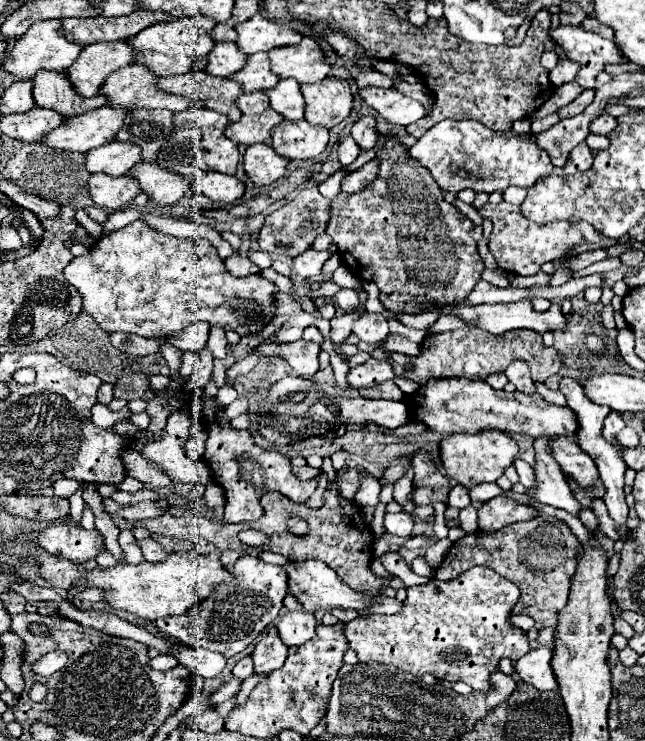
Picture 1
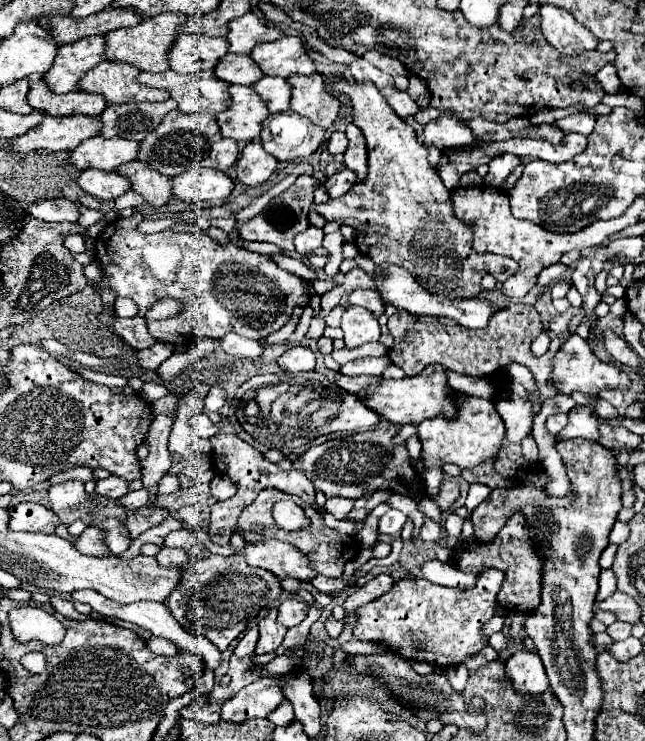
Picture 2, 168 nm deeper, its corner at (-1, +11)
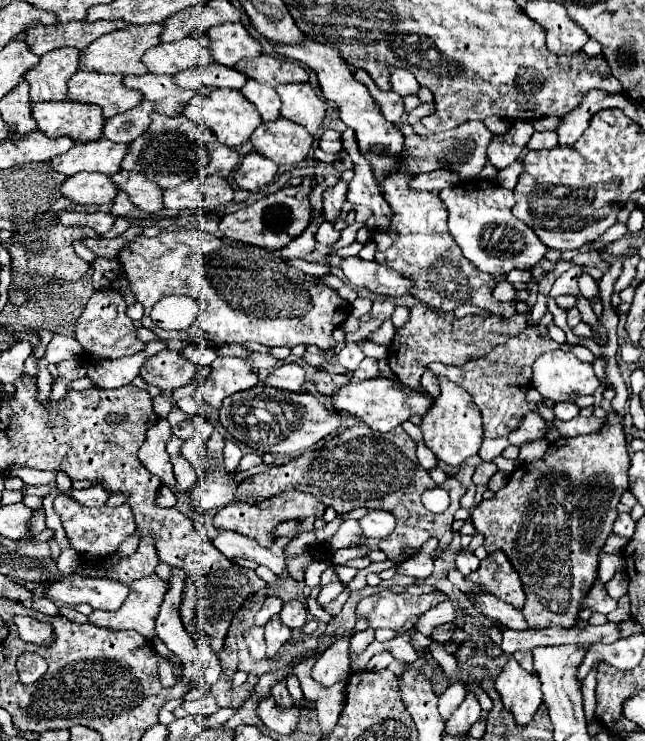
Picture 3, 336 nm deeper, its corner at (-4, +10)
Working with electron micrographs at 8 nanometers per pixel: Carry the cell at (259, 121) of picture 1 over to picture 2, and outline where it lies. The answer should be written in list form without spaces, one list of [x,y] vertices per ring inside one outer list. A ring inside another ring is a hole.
[[[229,85],[231,105],[227,111],[217,113],[217,123],[223,137],[235,141],[255,141],[269,111],[251,87]]]

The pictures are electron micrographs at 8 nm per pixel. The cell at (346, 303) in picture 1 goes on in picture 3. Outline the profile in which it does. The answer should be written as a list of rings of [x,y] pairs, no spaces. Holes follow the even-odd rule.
[[[384,298],[384,300],[374,300],[374,304],[372,304],[372,318],[376,318],[376,320],[386,320],[386,318],[390,318],[392,316],[392,312],[394,312],[394,308],[396,308],[396,304],[392,302],[392,300],[388,300],[388,298]]]

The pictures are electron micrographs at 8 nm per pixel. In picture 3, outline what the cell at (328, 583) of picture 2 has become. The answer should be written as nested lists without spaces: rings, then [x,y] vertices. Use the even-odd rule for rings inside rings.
[[[272,616],[266,626],[264,626],[264,632],[266,632],[266,646],[268,646],[268,658],[274,658],[280,650],[280,646],[290,640],[292,636],[292,630],[288,626],[282,624],[282,620],[276,616]]]

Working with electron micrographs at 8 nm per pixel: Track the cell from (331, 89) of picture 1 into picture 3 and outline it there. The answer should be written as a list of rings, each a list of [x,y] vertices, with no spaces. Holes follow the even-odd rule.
[[[298,82],[278,86],[276,92],[282,98],[280,114],[292,122],[302,124],[314,136],[320,136],[328,104],[318,96],[316,88],[310,82]]]

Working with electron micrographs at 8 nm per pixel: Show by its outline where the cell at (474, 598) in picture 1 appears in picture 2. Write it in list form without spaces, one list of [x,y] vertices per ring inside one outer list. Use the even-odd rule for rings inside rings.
[[[497,569],[483,571],[471,591],[441,587],[427,579],[401,579],[395,589],[357,609],[353,635],[361,641],[385,641],[393,653],[407,661],[423,659],[435,667],[457,665],[487,645],[481,627],[495,615],[501,583],[503,573]]]

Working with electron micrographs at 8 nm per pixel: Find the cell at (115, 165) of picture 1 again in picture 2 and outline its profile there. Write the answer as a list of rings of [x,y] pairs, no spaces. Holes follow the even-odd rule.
[[[95,135],[93,139],[85,139],[77,149],[71,151],[71,163],[77,169],[101,169],[115,171],[119,165],[129,163],[137,157],[137,141],[113,137],[105,139]]]

